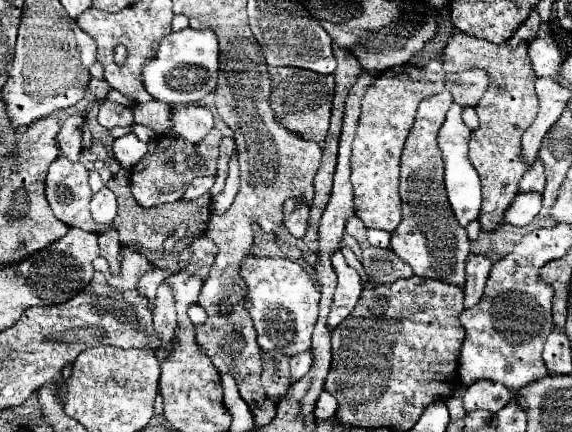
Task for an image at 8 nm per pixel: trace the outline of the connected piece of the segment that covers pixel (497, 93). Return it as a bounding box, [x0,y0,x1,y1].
[444,30,538,230]

